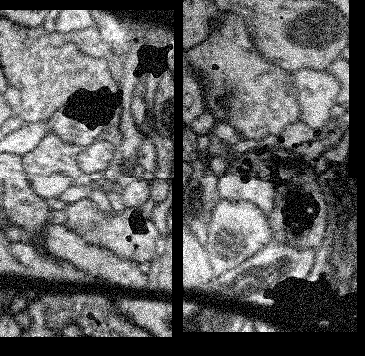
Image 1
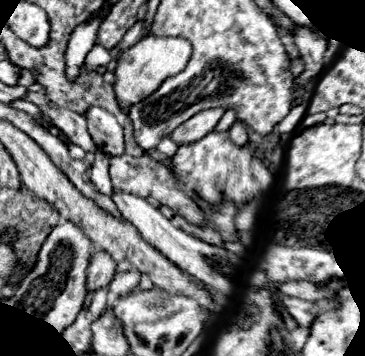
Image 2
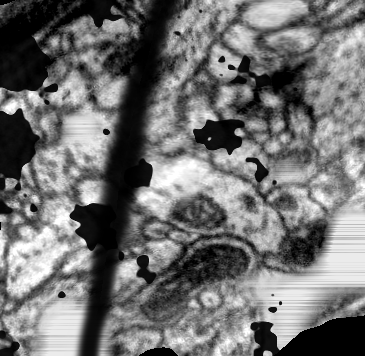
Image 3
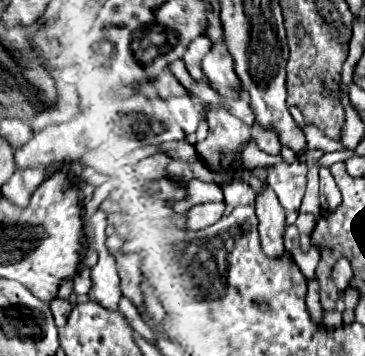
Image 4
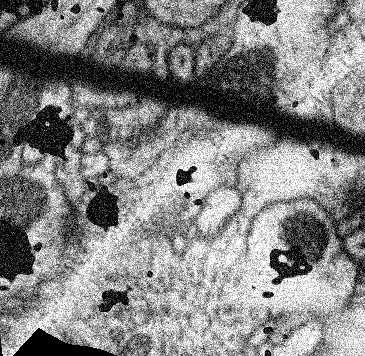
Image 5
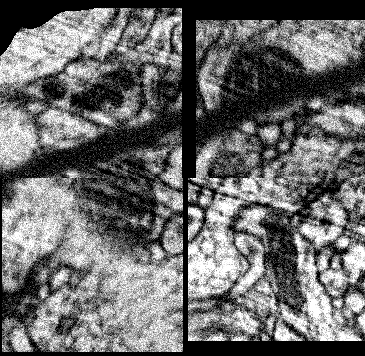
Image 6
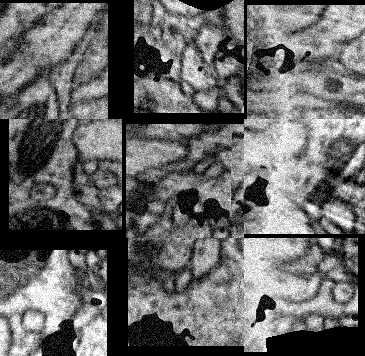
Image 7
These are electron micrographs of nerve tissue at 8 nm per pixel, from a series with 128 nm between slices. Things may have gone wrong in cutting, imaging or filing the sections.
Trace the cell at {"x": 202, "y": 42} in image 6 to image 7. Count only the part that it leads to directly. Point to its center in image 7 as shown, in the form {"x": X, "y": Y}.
{"x": 208, "y": 40}

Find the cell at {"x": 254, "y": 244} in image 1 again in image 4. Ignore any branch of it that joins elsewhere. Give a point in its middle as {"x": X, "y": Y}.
{"x": 136, "y": 124}

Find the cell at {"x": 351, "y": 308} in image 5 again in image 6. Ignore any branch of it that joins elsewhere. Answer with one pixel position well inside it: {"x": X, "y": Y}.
{"x": 336, "y": 284}

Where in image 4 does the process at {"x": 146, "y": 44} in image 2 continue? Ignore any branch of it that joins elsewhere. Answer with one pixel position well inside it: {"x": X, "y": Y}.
{"x": 272, "y": 221}

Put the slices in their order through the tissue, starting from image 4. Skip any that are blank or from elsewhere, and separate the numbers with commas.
4, 2, 7, 5, 6, 3, 1

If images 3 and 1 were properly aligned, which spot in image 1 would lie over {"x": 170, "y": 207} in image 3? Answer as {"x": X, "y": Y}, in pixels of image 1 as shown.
{"x": 211, "y": 316}

